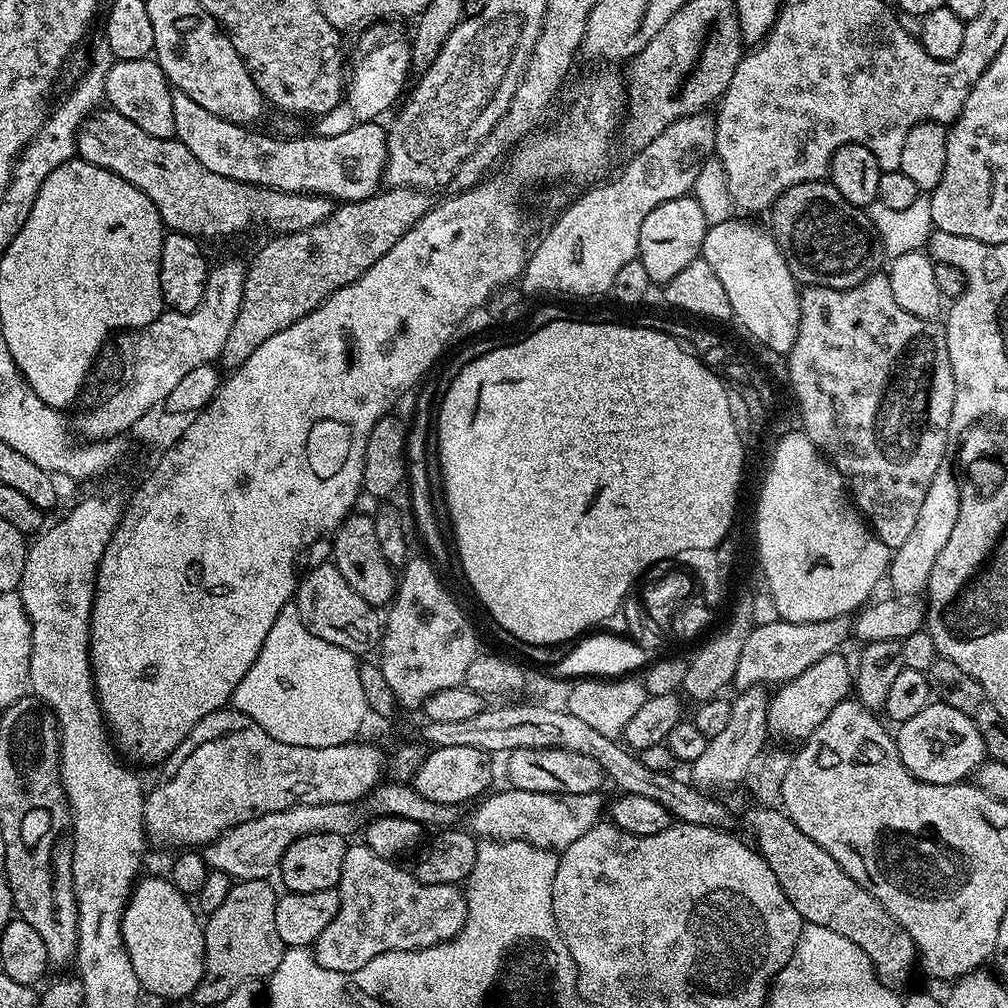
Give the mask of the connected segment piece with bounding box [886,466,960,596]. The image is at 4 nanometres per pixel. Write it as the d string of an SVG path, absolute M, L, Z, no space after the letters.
M941 466L938 474L934 474L934 482L930 482L930 490L926 490L926 498L918 509L918 519L910 529L910 535L906 537L906 542L902 542L902 546L898 546L891 553L886 580L887 583L892 583L893 593L896 596L916 596L927 589L930 570L934 570L934 562L938 562L938 554L942 554L942 546L946 546L946 541L954 530L954 522L958 522L960 482L957 473L953 469L952 472L948 466Z

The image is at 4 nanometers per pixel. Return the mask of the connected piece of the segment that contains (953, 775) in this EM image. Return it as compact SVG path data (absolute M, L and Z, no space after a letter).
M929 702L922 714L914 714L914 718L899 725L898 731L894 739L902 762L906 770L922 782L959 784L967 781L986 759L978 726L974 726L962 710L954 710L954 706Z

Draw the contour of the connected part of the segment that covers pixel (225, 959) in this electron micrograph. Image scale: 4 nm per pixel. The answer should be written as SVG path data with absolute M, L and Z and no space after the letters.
M268 880L233 883L230 894L226 894L226 902L203 921L204 973L194 993L198 1003L210 1006L222 1002L222 998L230 998L242 982L270 978L283 962L286 949L282 938L278 938L278 926L274 926L278 892L270 885Z

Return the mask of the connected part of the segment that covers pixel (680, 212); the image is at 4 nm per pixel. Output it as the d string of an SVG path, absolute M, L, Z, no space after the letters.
M692 194L670 198L668 202L654 206L654 210L650 210L650 214L646 214L646 218L642 221L642 234L638 234L638 259L642 262L642 266L646 266L646 274L650 274L653 285L668 284L670 278L674 278L674 274L686 270L686 266L690 266L690 262L701 259L703 239L706 238L708 227L709 224L702 212L702 207Z

